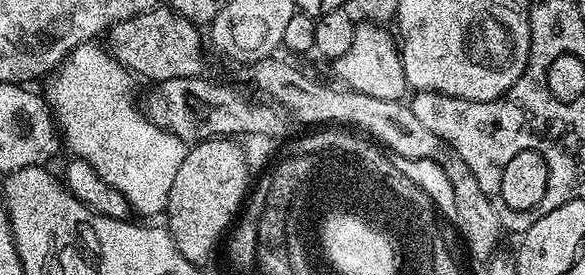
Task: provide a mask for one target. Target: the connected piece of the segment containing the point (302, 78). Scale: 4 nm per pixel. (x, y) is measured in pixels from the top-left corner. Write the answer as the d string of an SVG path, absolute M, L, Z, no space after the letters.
M272 57L257 61L250 68L252 81L265 93L270 100L273 100L278 106L295 120L303 125L313 125L309 127L319 127L322 125L340 125L343 127L354 127L360 132L367 134L372 140L378 144L385 146L391 153L397 153L404 157L413 159L427 159L434 161L444 171L444 175L453 187L454 200L456 207L461 207L461 215L467 217L467 223L471 219L479 219L479 205L481 199L488 201L488 195L481 193L481 187L477 182L477 177L469 165L466 164L457 151L453 149L447 141L443 141L435 133L430 132L421 121L414 116L411 107L402 100L385 101L384 98L371 97L368 94L357 93L350 88L344 87L326 87L325 84L305 75L303 72L290 67L287 63L278 63L278 58Z

